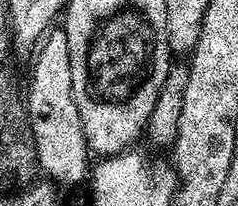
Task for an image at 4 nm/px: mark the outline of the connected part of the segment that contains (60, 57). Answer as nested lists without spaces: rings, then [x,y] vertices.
[[[65,30],[47,31],[38,44],[34,57],[34,64],[30,67],[30,84],[25,84],[24,87],[24,98],[35,137],[38,166],[41,174],[51,175],[46,177],[55,184],[63,183],[66,187],[74,187],[85,179],[87,182],[92,171],[92,152],[86,146],[84,125],[80,125],[80,109],[76,109],[72,93],[72,61],[68,54]]]

